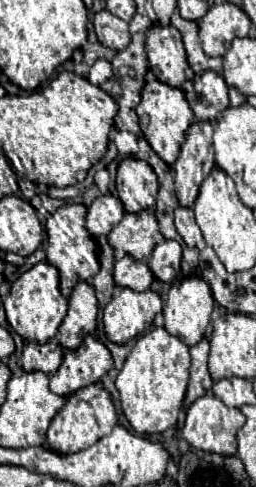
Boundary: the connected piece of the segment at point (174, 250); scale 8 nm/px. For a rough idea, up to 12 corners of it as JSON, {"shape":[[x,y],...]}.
{"shape":[[177,240],[155,246],[147,266],[161,282],[181,272]]}

